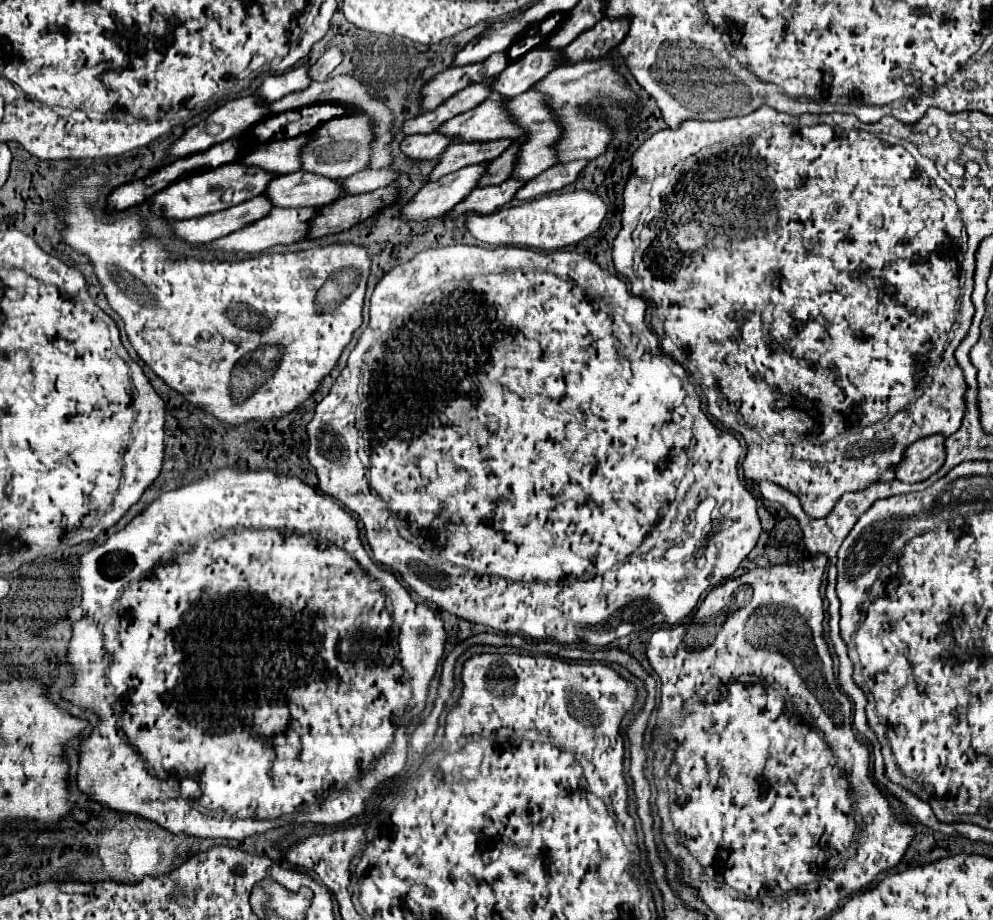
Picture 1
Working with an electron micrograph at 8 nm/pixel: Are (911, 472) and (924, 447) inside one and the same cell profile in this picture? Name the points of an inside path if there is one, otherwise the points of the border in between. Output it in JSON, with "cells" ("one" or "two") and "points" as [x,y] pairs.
{"cells":"one","points":[[914,454]]}

